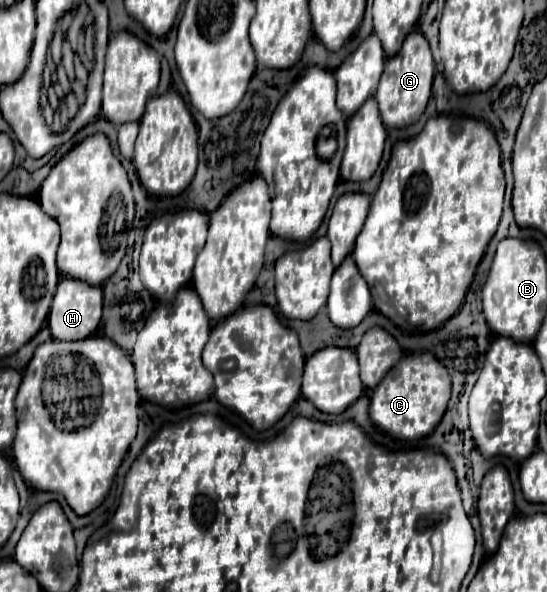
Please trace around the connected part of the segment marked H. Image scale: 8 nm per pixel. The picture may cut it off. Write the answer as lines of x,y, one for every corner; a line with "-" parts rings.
64,277
58,283
58,293
54,295
50,317
48,317
48,329
54,339
82,341
96,333
100,317
102,317
102,289
100,287
92,287
84,281
76,281
68,277

